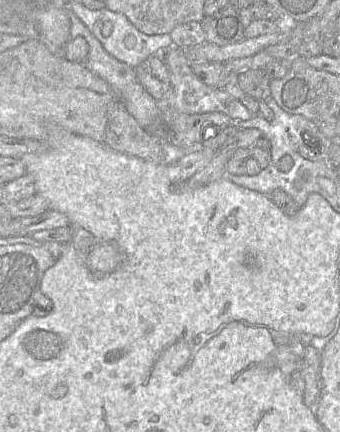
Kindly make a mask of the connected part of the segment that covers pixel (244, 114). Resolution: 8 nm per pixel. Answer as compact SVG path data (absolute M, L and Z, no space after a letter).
M173 45L161 55L169 70L173 88L171 99L167 104L168 107L185 114L220 112L236 120L248 120L254 116L239 100L232 97L224 89L210 87L201 82L192 71L191 63L183 49Z

